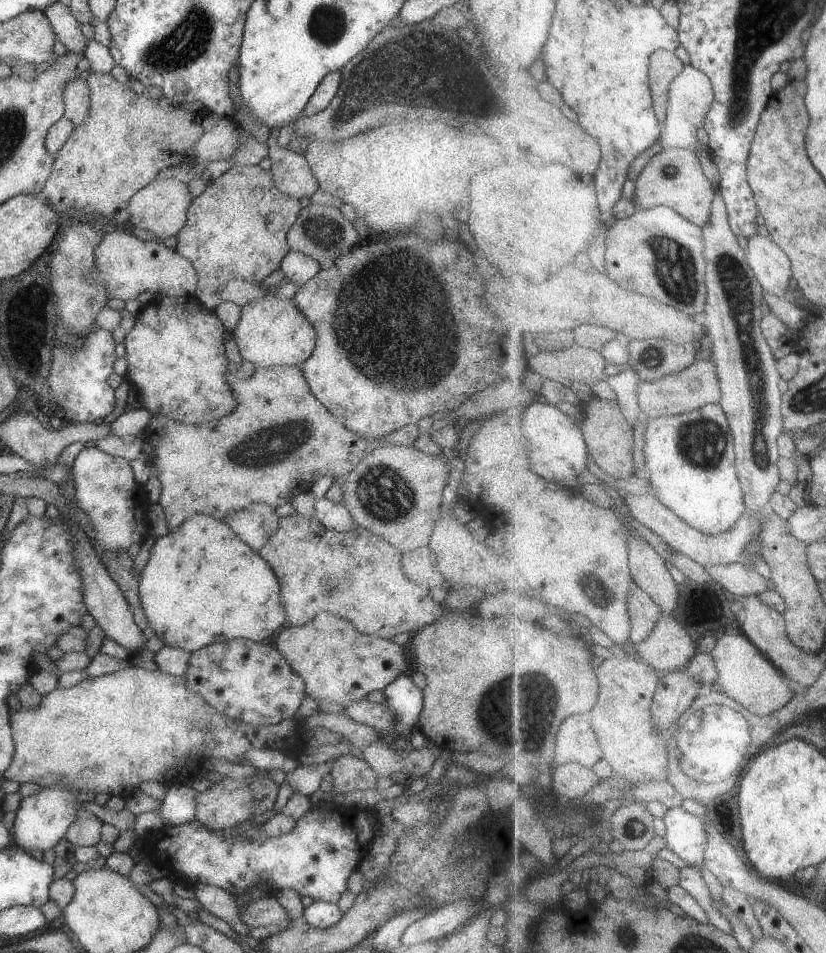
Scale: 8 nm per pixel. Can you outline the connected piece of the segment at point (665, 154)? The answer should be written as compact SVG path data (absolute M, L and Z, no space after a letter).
M679 143L670 148L661 149L646 164L636 182L636 197L639 209L669 206L689 222L703 229L712 218L712 207L717 188L704 172L701 160L693 149Z

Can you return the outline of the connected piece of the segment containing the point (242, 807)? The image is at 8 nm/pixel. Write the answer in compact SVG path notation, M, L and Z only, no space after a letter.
M225 775L219 782L211 784L207 790L197 791L195 794L194 820L206 829L224 832L250 820L252 814L253 796L247 781L232 780Z

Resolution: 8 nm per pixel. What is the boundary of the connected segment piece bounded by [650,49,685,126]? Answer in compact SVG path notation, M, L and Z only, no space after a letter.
M657 50L650 60L650 88L654 110L660 125L666 124L669 112L669 94L673 80L683 72L685 65L673 51Z

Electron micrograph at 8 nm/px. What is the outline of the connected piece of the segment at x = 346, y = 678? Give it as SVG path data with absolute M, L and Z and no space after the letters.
M328 613L317 614L317 618L303 626L285 625L275 636L275 648L281 652L282 658L291 666L291 670L301 676L305 684L305 695L318 702L334 702L347 706L351 702L364 699L370 692L383 690L397 676L406 672L406 653L400 646L390 639L360 634L349 620Z

